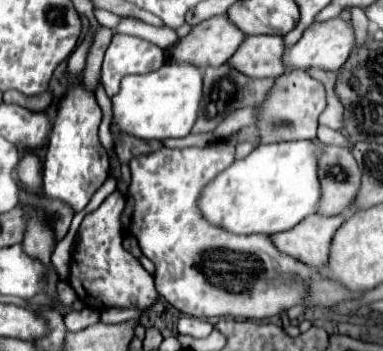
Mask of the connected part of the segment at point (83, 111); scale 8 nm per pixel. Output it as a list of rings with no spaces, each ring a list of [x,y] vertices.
[[[81,81],[69,85],[67,93],[57,103],[57,115],[49,135],[45,171],[43,171],[43,193],[45,197],[69,203],[75,213],[85,209],[93,193],[107,179],[109,157],[97,137],[99,123],[101,123],[101,109],[93,93],[87,91]]]

